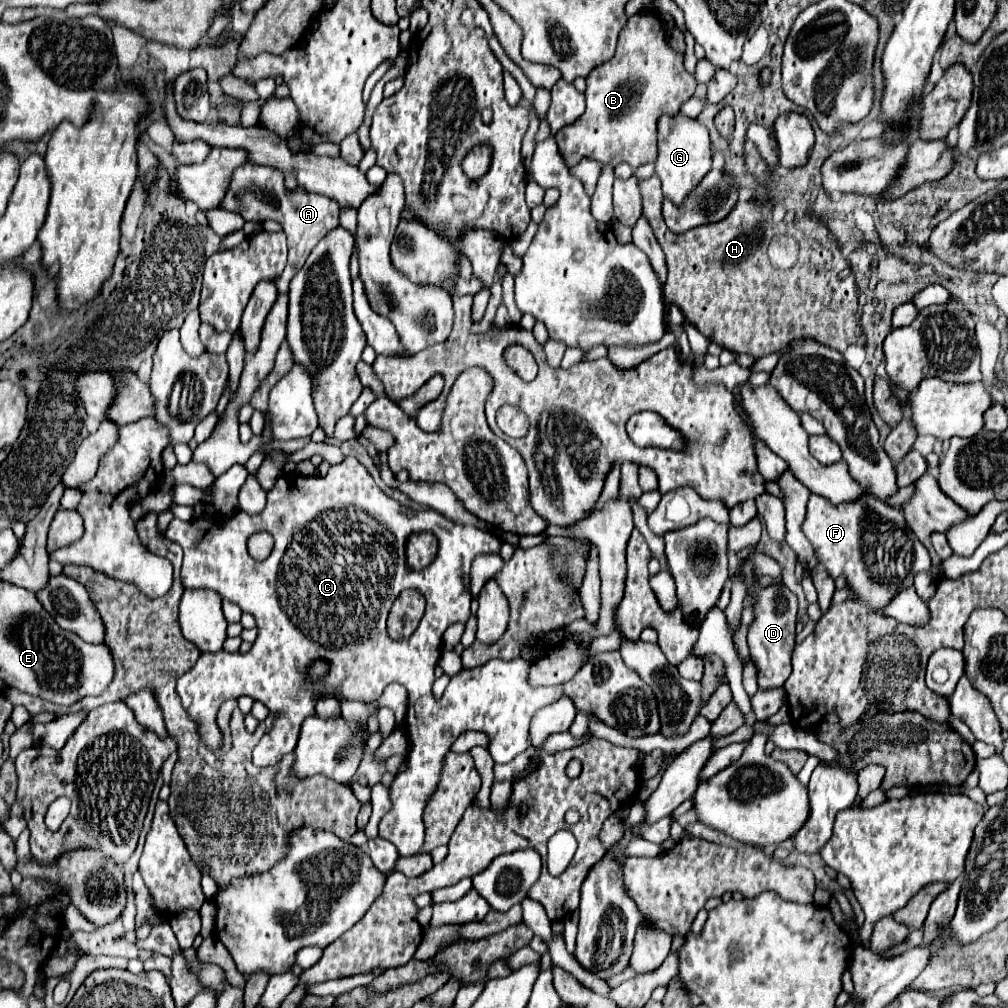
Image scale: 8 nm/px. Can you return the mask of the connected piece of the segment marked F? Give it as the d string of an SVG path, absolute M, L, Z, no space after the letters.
M810 496L802 530L828 574L832 578L846 574L848 586L874 612L888 604L896 592L912 586L918 572L930 570L932 566L928 550L908 532L902 510L890 508L874 496L864 496L864 500L856 500L856 504L838 506L820 500L820 496Z

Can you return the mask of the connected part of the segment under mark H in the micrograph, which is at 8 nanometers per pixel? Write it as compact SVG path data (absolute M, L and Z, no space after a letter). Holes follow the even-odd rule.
M656 176L648 180L640 180L639 188L642 196L642 214L648 218L658 244L666 254L668 264L668 280L664 286L666 302L676 304L684 318L694 324L700 334L704 334L710 342L734 352L734 354L750 354L754 358L774 354L788 346L798 338L812 338L828 348L838 352L846 352L850 344L866 346L866 336L856 320L856 284L854 274L850 270L848 260L840 252L840 244L836 236L826 228L826 224L816 216L802 216L794 222L780 222L778 226L772 222L772 212L764 212L760 202L738 202L736 208L726 216L726 220L700 226L688 230L684 234L674 234L666 228L662 218L662 190L660 180ZM776 232L796 234L800 244L800 258L790 270L778 270L770 264L766 256L766 248Z

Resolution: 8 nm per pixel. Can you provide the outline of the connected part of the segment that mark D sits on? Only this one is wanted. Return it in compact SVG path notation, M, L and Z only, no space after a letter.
M752 584L752 590L758 596L754 606L754 622L748 630L748 646L750 658L758 672L758 686L760 690L768 688L782 688L788 674L790 674L790 656L794 650L794 626L796 626L796 596L786 586L770 586L760 588L760 584Z

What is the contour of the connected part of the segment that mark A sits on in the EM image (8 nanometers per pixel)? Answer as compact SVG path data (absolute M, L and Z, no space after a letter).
M242 164L232 172L232 178L224 194L224 200L220 202L220 208L228 212L238 212L244 220L252 220L252 222L276 220L282 224L290 250L288 250L288 261L284 272L276 278L276 284L278 284L278 292L284 292L284 294L288 294L288 284L292 276L304 266L310 250L330 230L340 226L340 206L336 204L336 200L316 192L308 192L300 186L296 190L288 190L284 186L282 172L262 164Z

